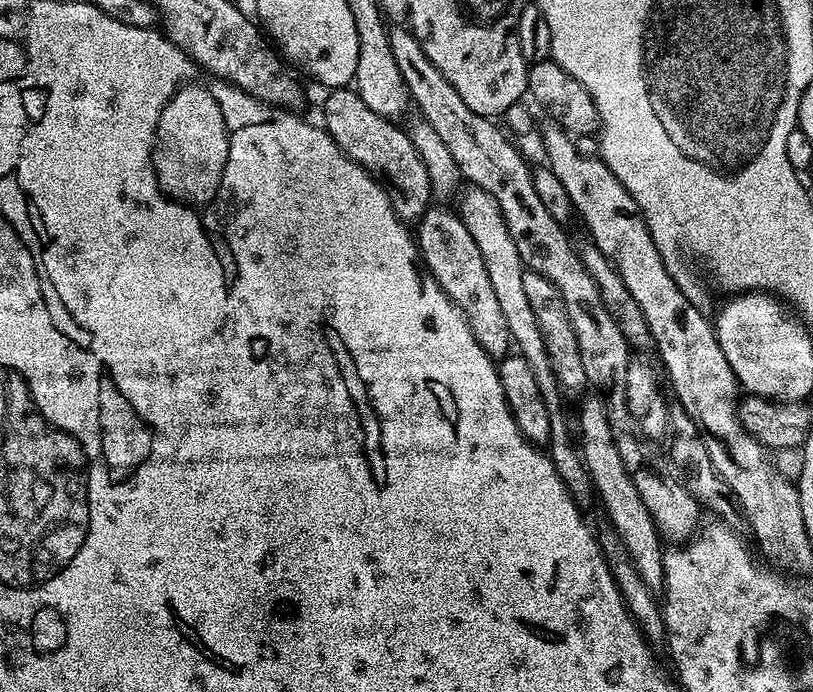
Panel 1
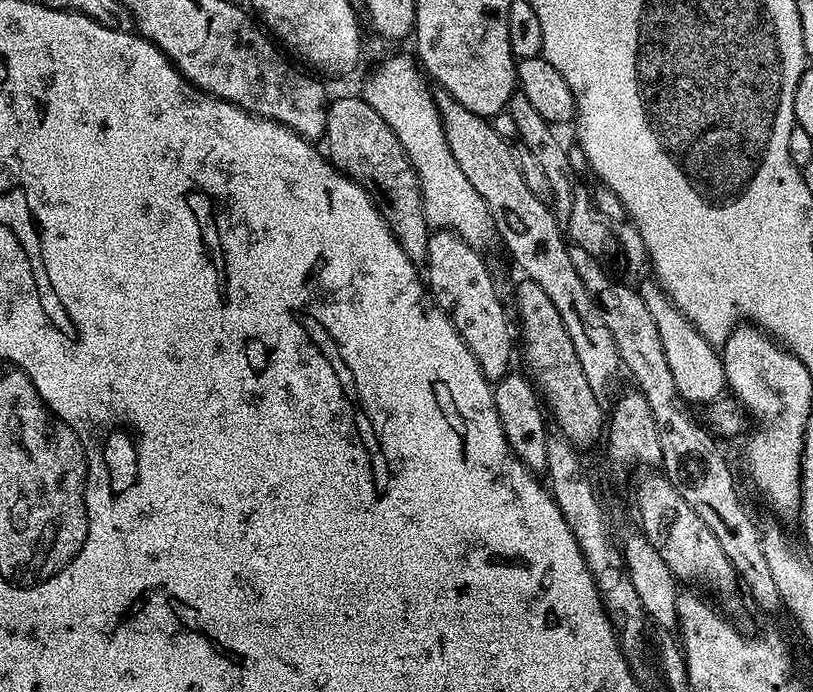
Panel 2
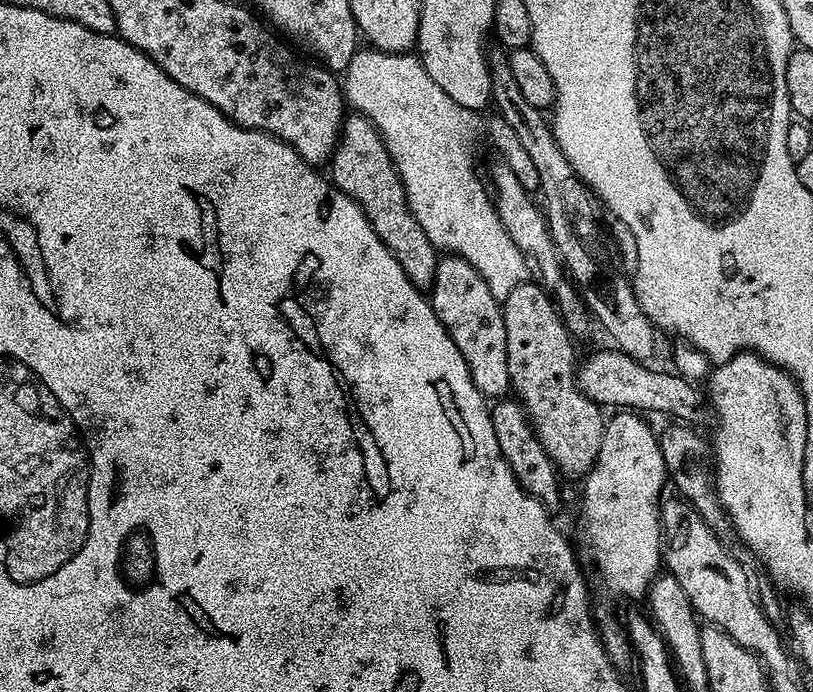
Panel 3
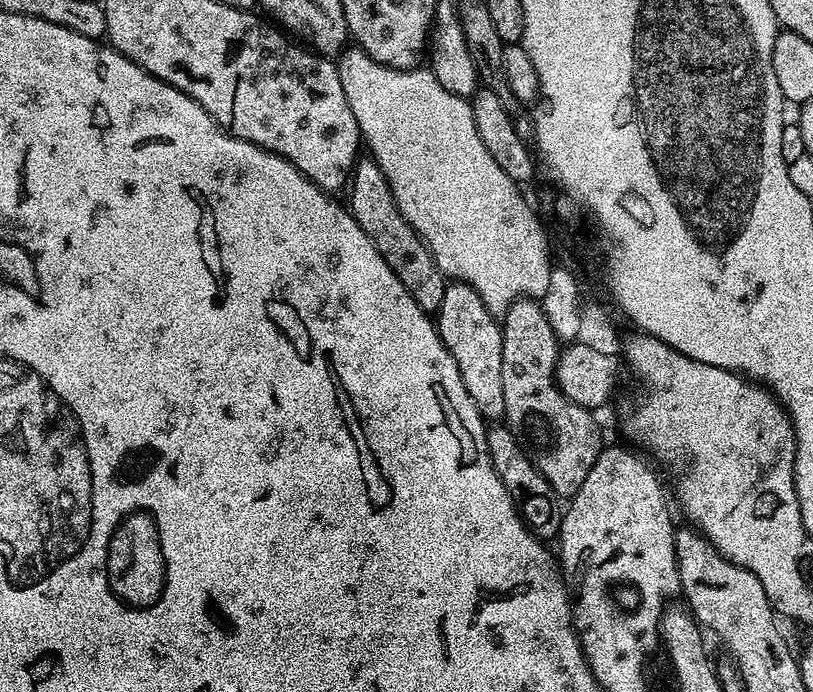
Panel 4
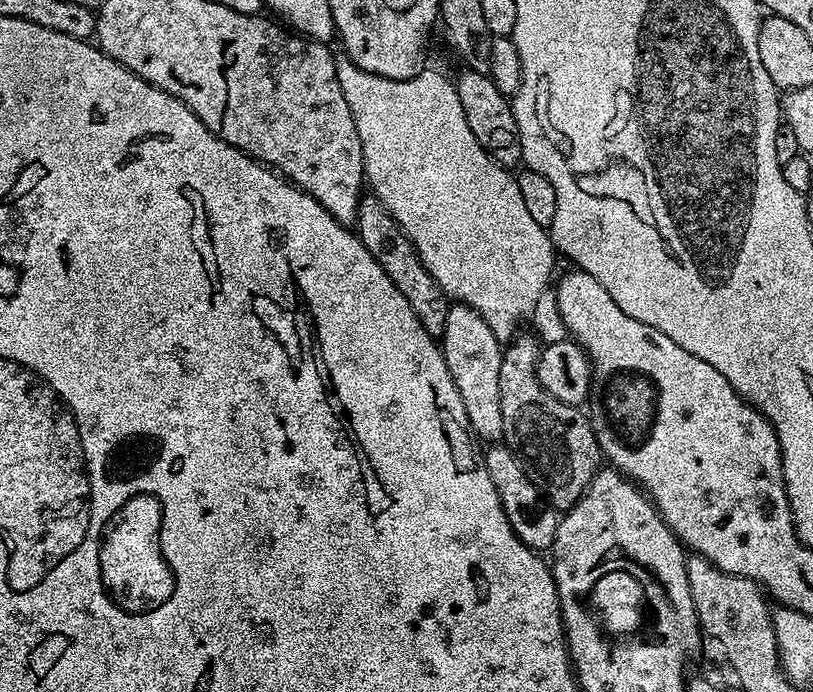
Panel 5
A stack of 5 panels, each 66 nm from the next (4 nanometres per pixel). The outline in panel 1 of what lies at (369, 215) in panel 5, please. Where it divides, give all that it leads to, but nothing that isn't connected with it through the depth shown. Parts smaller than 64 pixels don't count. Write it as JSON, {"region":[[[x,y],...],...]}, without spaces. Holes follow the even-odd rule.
{"region":[[[355,87],[333,88],[327,95],[328,97],[324,100],[324,121],[322,121],[324,131],[330,134],[330,138],[354,163],[366,169],[384,187],[384,193],[390,198],[390,206],[398,214],[400,220],[419,222],[433,203],[434,193],[428,167],[426,162],[422,162],[411,135],[405,129],[403,132],[396,125],[399,123],[370,110],[370,106],[366,106],[366,102],[362,102],[362,98],[356,93]]]}

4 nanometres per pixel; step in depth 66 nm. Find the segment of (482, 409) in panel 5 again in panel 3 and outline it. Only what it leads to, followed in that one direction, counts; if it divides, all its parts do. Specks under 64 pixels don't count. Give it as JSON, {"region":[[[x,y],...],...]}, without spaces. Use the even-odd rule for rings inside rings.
{"region":[[[444,254],[437,259],[434,282],[430,289],[432,308],[438,322],[450,334],[458,354],[470,370],[474,386],[486,398],[504,398],[510,392],[510,368],[506,362],[506,322],[501,301],[490,294],[490,286],[470,262],[460,256]]]}

